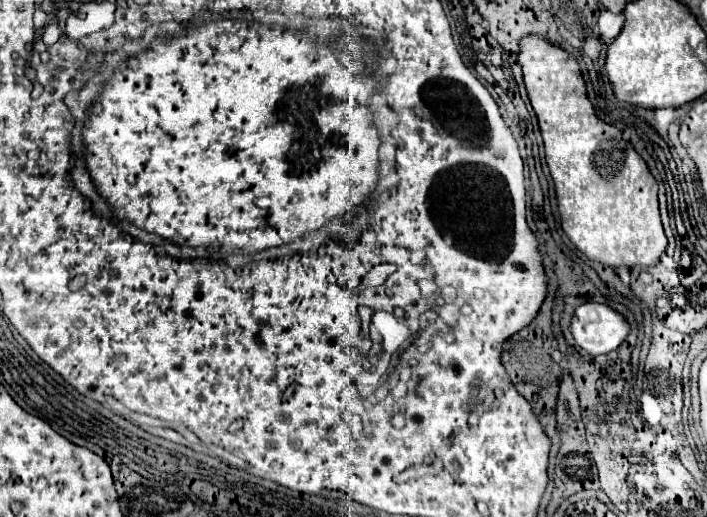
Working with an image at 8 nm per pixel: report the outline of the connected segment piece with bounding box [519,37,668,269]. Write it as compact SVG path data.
M529 37L521 43L519 63L523 67L523 79L529 101L539 119L545 143L545 159L555 185L561 227L571 239L571 243L591 261L603 263L611 269L615 269L617 265L627 265L631 269L635 265L659 263L661 255L667 249L668 240L659 219L657 181L649 173L645 161L633 151L633 145L623 141L621 131L595 117L593 105L585 95L585 81L581 77L577 61L569 57L563 49L551 45L549 41Z

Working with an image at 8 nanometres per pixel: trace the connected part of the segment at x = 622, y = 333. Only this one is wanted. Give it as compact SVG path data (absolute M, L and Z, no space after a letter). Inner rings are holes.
M599 303L579 305L569 329L575 343L591 355L603 355L617 349L629 331L625 319L615 309Z

